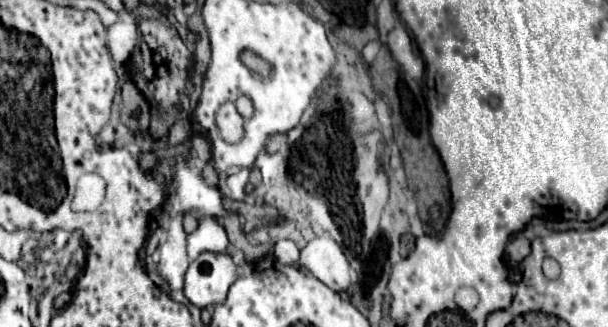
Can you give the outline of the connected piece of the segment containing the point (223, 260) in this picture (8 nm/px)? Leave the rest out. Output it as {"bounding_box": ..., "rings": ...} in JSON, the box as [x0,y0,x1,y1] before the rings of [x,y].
{"bounding_box":[185,253,237,307],"rings":[[[203,253],[187,269],[185,297],[197,307],[225,301],[227,289],[237,281],[237,267],[225,253]]]}

